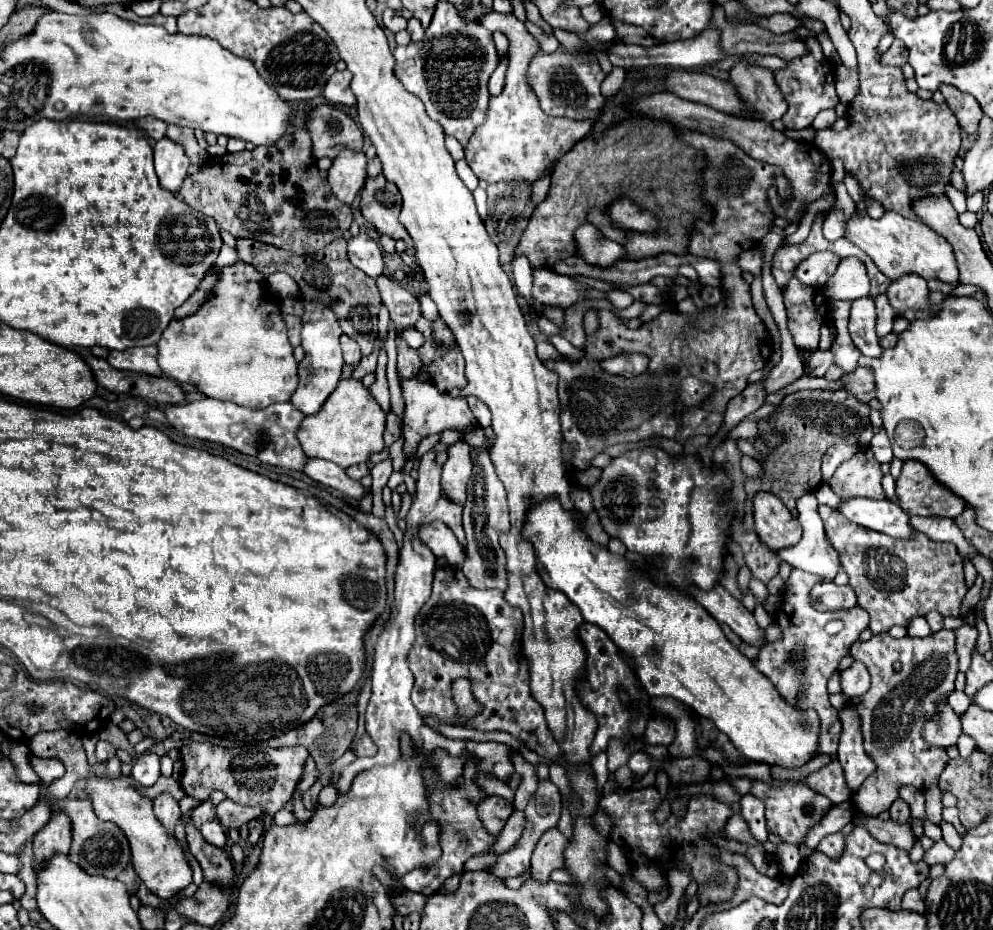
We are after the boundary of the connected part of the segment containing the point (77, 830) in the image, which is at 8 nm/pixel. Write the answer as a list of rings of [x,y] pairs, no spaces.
[[[74,799],[70,801],[56,801],[52,805],[52,811],[64,811],[72,819],[72,847],[70,847],[70,859],[80,865],[90,875],[104,875],[104,877],[116,877],[128,863],[130,863],[130,845],[124,835],[124,831],[116,823],[100,821],[94,815],[92,801],[88,799]]]

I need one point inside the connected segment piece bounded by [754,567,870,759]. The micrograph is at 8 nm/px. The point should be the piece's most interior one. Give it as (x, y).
(812, 645)

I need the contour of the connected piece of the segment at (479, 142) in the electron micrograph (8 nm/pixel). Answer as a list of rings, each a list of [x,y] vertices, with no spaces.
[[[494,11],[481,17],[481,24],[490,31],[502,31],[510,41],[510,67],[506,73],[506,85],[500,95],[490,99],[488,119],[476,133],[472,135],[472,141],[466,147],[466,161],[476,173],[478,179],[484,179],[486,183],[498,183],[498,181],[528,181],[534,183],[544,175],[544,171],[562,157],[568,149],[572,149],[578,141],[586,137],[586,133],[592,129],[594,119],[576,121],[566,117],[550,117],[540,109],[538,97],[534,95],[532,87],[526,83],[526,71],[534,55],[540,51],[538,39],[528,33],[526,25],[518,21],[514,15],[500,15]]]

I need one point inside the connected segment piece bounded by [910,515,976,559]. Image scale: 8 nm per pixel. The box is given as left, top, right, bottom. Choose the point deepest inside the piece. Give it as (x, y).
(940, 528)

